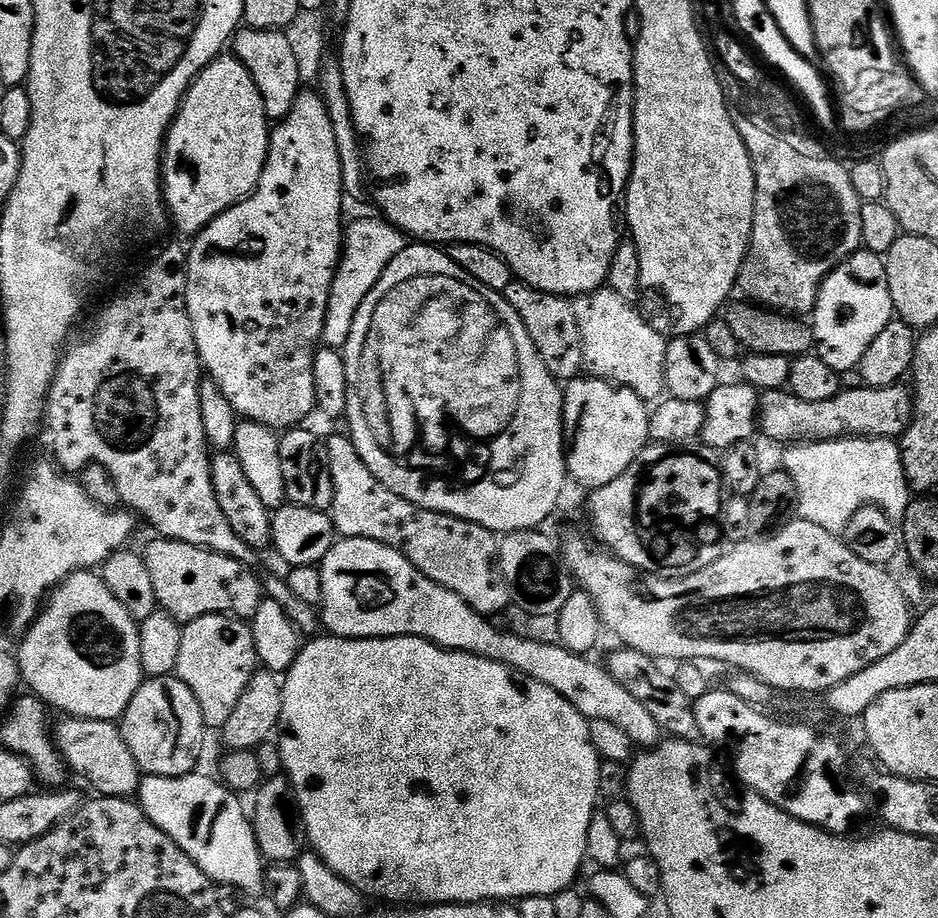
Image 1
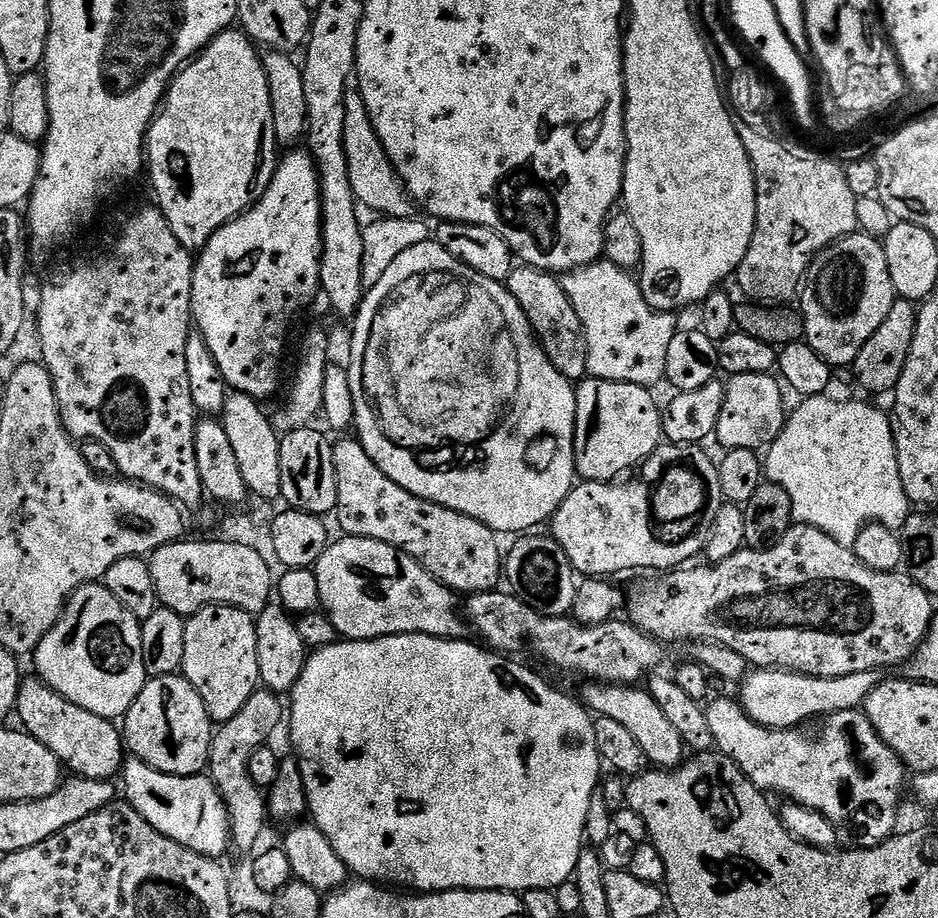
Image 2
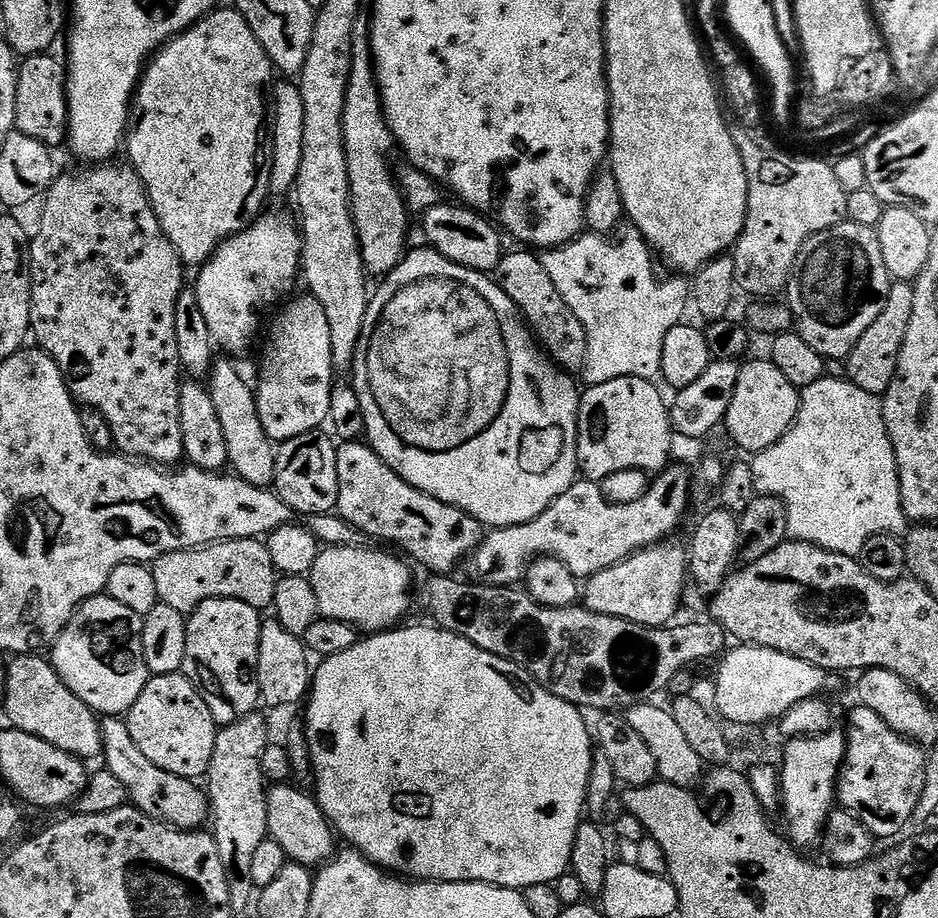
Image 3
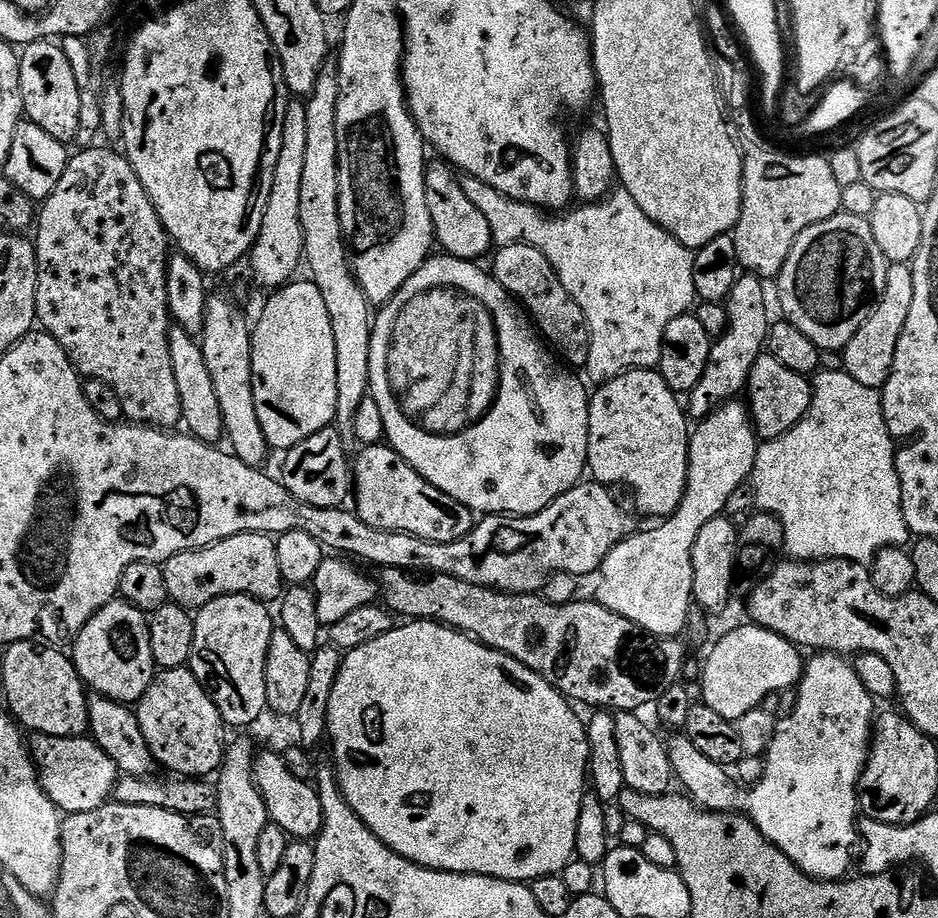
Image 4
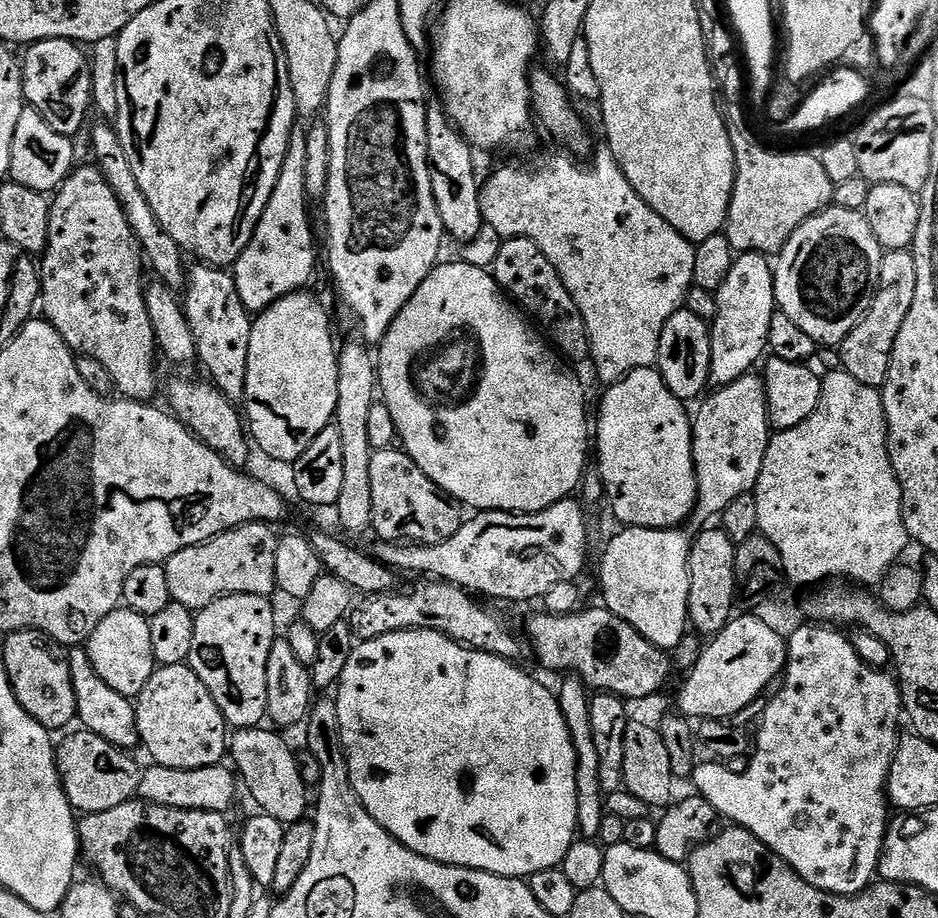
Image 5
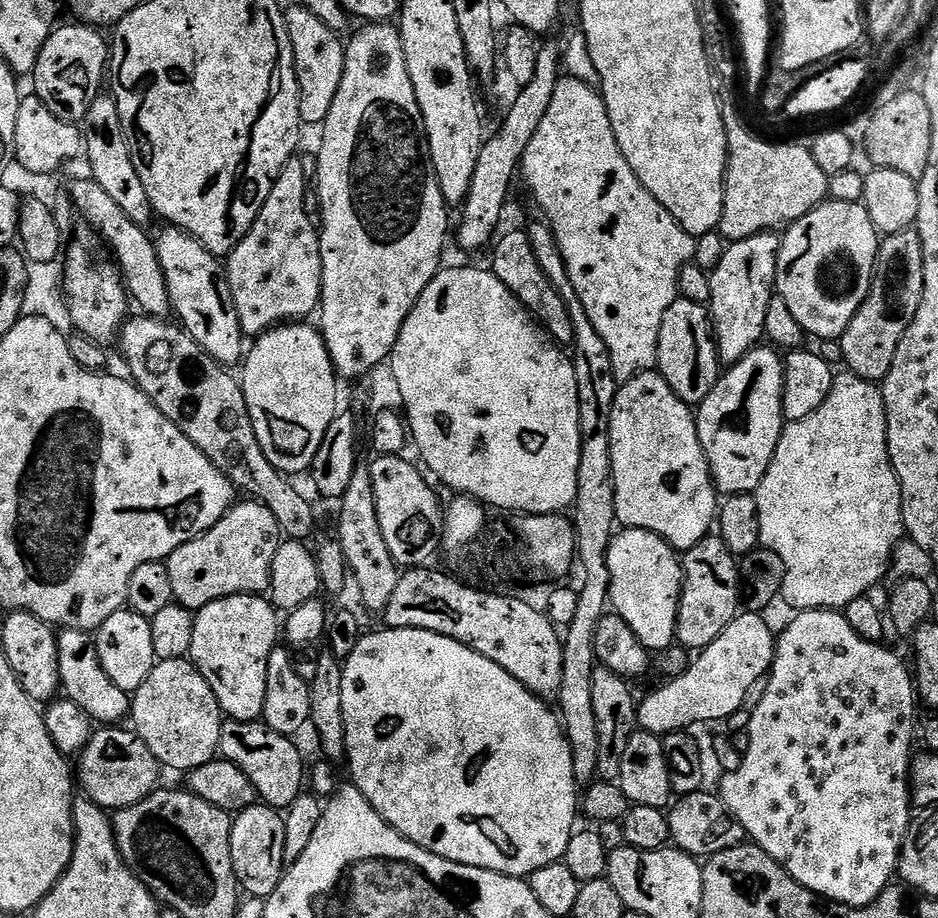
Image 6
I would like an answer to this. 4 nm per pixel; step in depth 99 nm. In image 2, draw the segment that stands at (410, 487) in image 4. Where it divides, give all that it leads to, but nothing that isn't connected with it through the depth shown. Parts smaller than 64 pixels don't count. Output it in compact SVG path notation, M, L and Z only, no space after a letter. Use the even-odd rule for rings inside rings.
M340 438L332 445L332 453L334 454L334 474L336 475L336 485L338 486L338 502L336 503L336 511L334 519L340 523L341 533L344 536L365 536L371 540L378 542L386 542L390 546L394 546L399 552L405 552L410 558L414 558L424 567L429 574L435 578L440 584L445 584L452 589L453 593L471 594L474 592L491 592L497 587L496 583L502 580L502 548L500 552L501 537L490 526L486 526L482 522L478 522L474 518L470 518L466 514L458 514L458 510L450 510L446 506L438 506L429 500L418 498L414 494L410 494L410 490L402 490L402 486L398 486L398 482L390 482L390 478L386 478L386 474L382 474L382 470L378 470L378 466L374 466L374 462L366 454L366 450L360 445L359 439L344 440L348 438Z

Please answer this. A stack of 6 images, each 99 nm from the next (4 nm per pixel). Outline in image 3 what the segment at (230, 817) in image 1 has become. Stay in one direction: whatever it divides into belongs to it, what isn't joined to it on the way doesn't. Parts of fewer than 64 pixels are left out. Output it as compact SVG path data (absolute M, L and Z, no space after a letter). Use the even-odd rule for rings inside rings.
M105 719L100 729L104 739L102 760L108 763L105 764L106 770L114 774L114 778L119 778L122 786L128 788L128 799L135 807L145 812L147 816L171 824L173 828L185 830L199 829L203 825L200 823L203 820L205 823L209 819L210 809L205 789L195 788L197 785L193 781L154 766L154 762L150 762L150 758L146 758L146 754L142 754L142 750L134 746L134 738L130 738L130 730L123 719Z

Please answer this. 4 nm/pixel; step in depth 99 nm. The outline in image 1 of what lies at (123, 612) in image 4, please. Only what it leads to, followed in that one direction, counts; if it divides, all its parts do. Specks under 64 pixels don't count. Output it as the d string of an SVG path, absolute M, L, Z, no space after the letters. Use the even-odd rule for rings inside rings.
M95 571L75 572L74 575L63 580L56 588L53 588L46 603L40 609L40 615L37 616L33 624L28 627L27 632L23 633L20 644L20 654L18 653L18 663L20 675L23 683L29 684L31 691L44 701L49 709L57 708L60 714L64 716L74 716L81 720L111 720L119 721L120 717L130 706L130 702L134 698L134 694L140 689L146 677L142 670L142 650L140 649L140 629L138 621L130 618L130 614L126 614L122 602L118 602L118 598L114 598L114 594L110 594L110 590L106 586L106 582Z

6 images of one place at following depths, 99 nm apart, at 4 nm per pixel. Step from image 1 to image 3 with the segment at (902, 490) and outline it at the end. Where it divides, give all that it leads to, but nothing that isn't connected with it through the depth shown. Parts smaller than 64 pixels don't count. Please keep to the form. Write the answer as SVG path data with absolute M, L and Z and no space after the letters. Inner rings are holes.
M825 374L818 382L814 382L814 386L803 389L800 394L800 409L795 422L790 426L790 430L786 430L786 434L782 434L782 438L778 438L778 442L774 442L774 446L755 453L751 457L750 463L754 470L754 486L757 493L761 496L778 498L786 506L788 535L791 539L813 544L819 548L824 548L827 552L837 552L843 556L856 558L859 557L862 546L866 546L866 542L870 542L870 538L887 535L903 537L909 531L910 521L902 510L900 475L896 465L894 446L890 442L890 434L886 430L886 418L884 417L884 405L881 397L862 390L862 386L854 386L852 380L847 378L839 380L832 374Z

